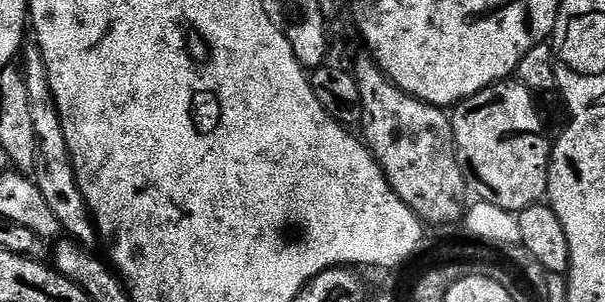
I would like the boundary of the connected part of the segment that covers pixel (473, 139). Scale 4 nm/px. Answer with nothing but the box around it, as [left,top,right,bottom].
[450,82,553,214]

